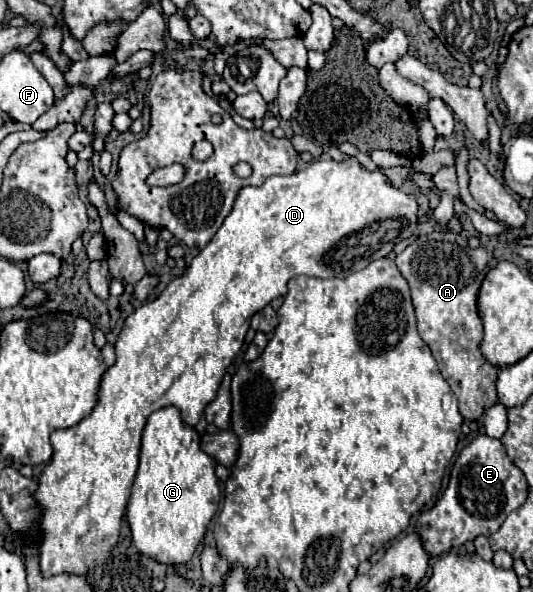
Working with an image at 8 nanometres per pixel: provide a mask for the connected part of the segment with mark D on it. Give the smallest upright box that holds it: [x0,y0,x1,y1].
[35,156,417,576]

